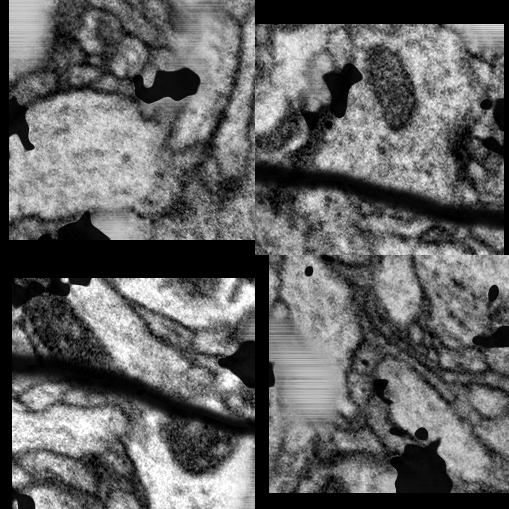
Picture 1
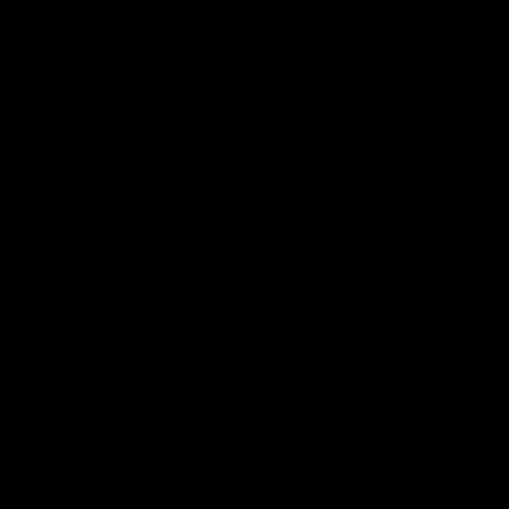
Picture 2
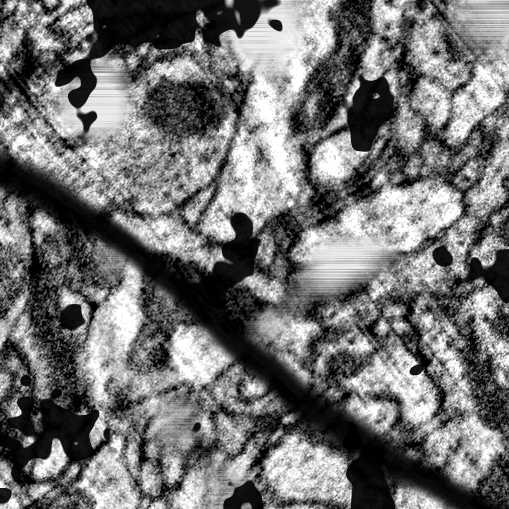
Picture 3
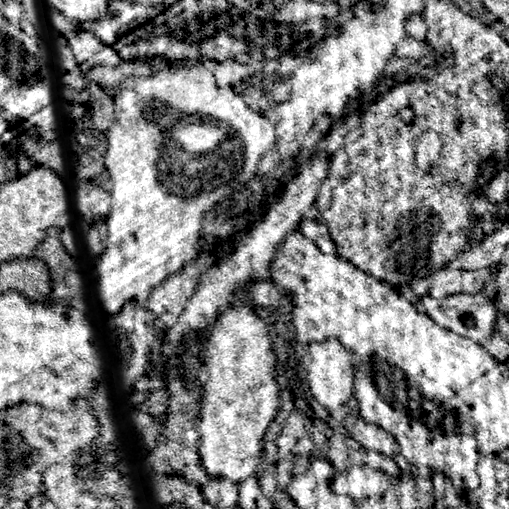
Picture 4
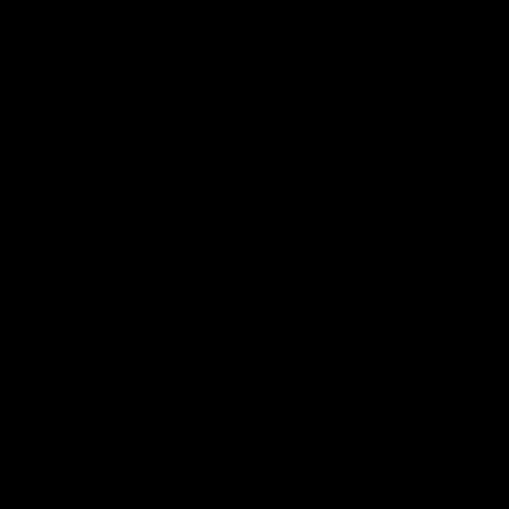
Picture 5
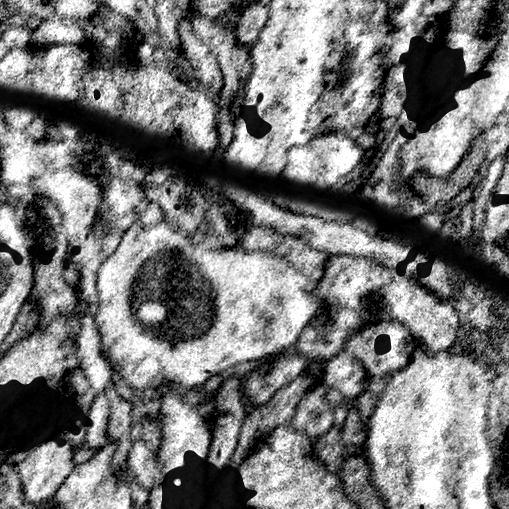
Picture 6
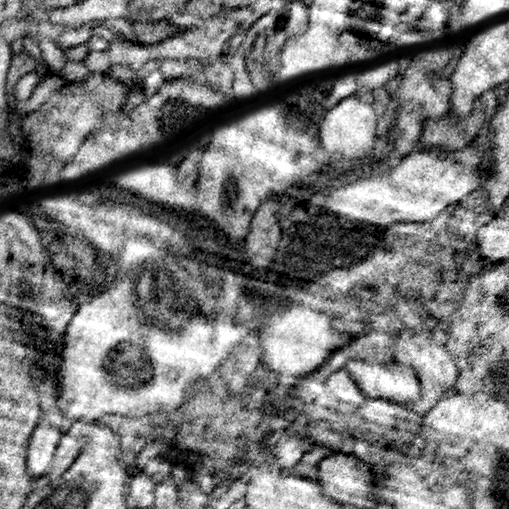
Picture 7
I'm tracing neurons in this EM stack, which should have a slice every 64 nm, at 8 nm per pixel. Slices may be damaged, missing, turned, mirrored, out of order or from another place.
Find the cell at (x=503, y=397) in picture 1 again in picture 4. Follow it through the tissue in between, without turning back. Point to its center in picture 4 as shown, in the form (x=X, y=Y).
(x=359, y=482)

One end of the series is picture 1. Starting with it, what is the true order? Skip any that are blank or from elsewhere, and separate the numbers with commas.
1, 6, 4, 3, 7

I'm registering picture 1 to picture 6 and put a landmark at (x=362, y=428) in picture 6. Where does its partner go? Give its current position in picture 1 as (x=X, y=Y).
(x=84, y=83)

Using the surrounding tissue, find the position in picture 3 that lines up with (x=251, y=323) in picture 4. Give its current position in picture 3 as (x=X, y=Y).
(x=297, y=242)

